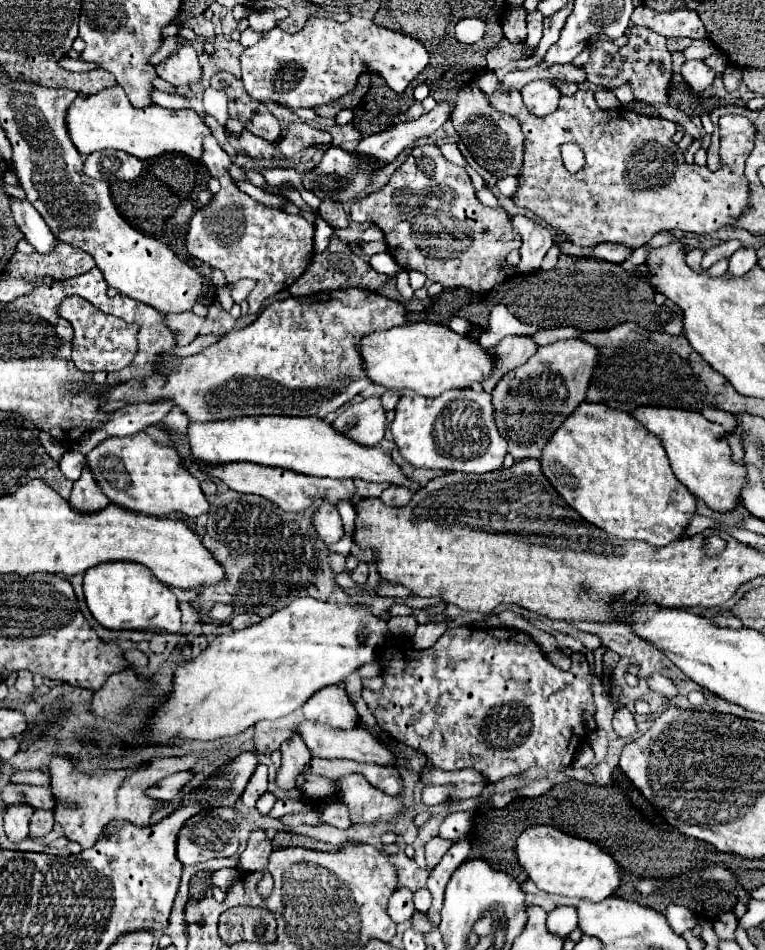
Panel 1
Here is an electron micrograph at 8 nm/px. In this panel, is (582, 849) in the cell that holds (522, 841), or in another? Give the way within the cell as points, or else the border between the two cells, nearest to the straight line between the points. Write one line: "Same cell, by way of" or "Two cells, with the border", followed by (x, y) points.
Same cell, by way of (554, 856)

